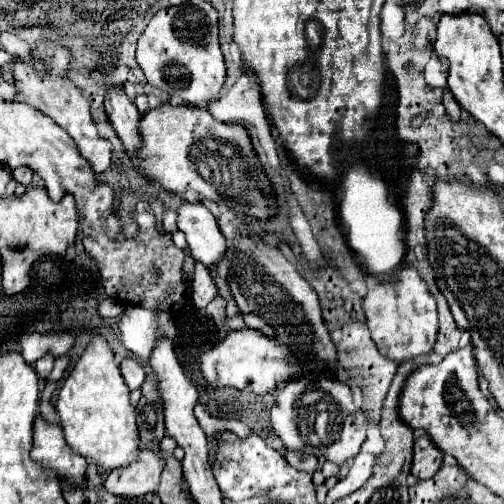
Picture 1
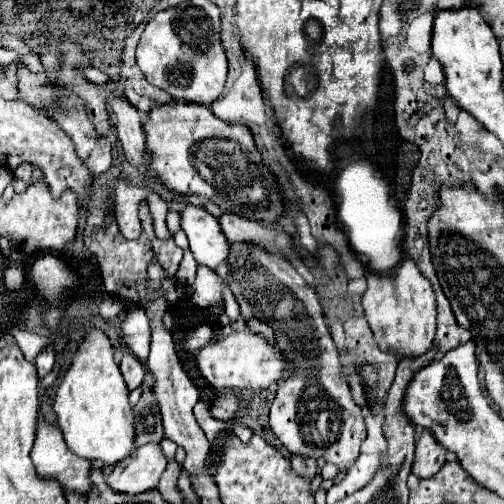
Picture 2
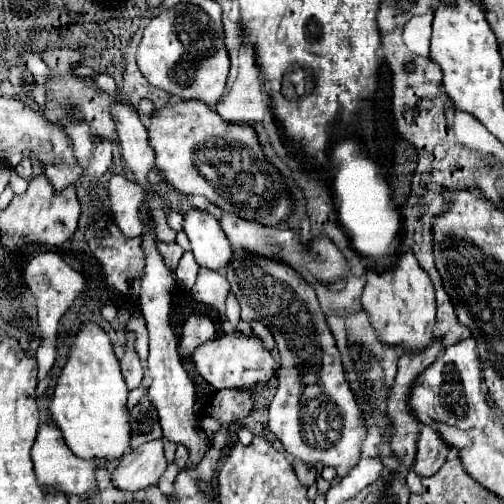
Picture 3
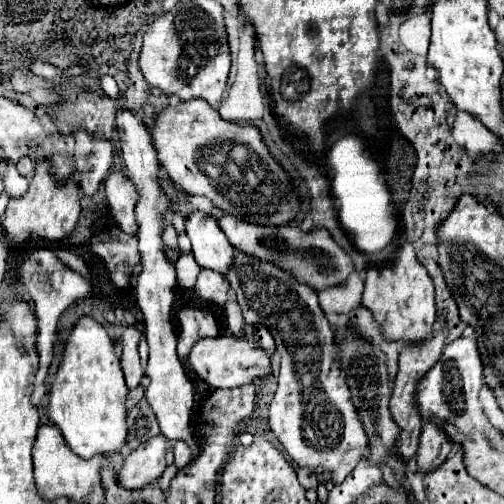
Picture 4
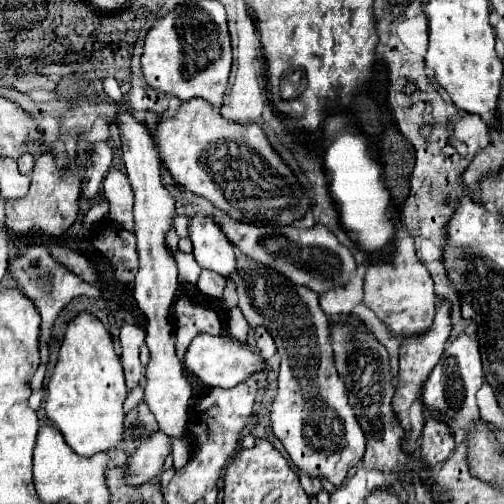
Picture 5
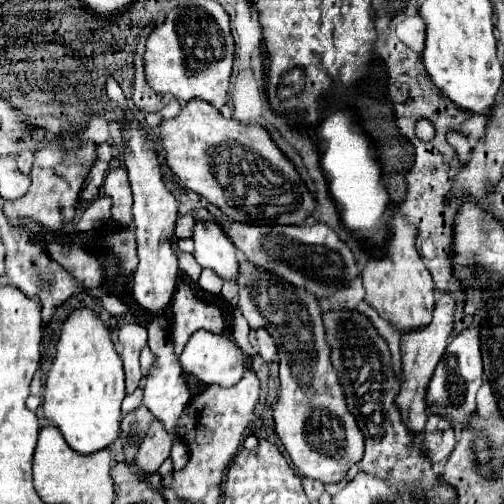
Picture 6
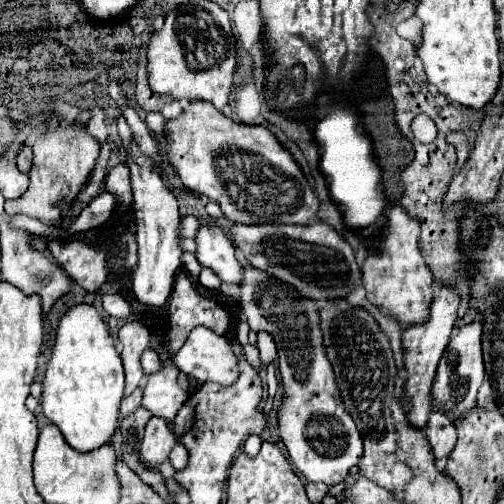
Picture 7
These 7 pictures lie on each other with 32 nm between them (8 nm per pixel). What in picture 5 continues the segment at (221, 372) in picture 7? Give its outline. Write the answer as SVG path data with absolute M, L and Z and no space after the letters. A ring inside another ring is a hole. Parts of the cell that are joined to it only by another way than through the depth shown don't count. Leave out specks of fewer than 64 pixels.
M196 334L190 342L182 364L188 372L196 374L204 384L208 386L220 386L220 388L232 388L240 384L240 380L248 378L248 374L256 374L264 368L264 358L250 348L244 348L240 342L236 342L232 336L212 336L212 334Z

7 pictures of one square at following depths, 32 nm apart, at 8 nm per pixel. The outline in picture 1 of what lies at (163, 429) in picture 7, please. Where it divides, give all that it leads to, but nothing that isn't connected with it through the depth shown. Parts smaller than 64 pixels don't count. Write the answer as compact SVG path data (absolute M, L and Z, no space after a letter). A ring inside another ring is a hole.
M146 446L138 452L138 460L134 460L130 466L112 470L104 480L104 486L116 496L142 496L156 492L162 468L162 456Z

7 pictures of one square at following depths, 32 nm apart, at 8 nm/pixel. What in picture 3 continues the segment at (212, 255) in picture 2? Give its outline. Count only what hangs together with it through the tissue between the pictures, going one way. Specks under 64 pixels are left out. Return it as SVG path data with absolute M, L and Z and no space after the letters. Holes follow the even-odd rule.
M190 210L184 216L184 232L192 244L196 262L210 270L226 268L232 260L232 246L224 236L218 220L202 210Z

